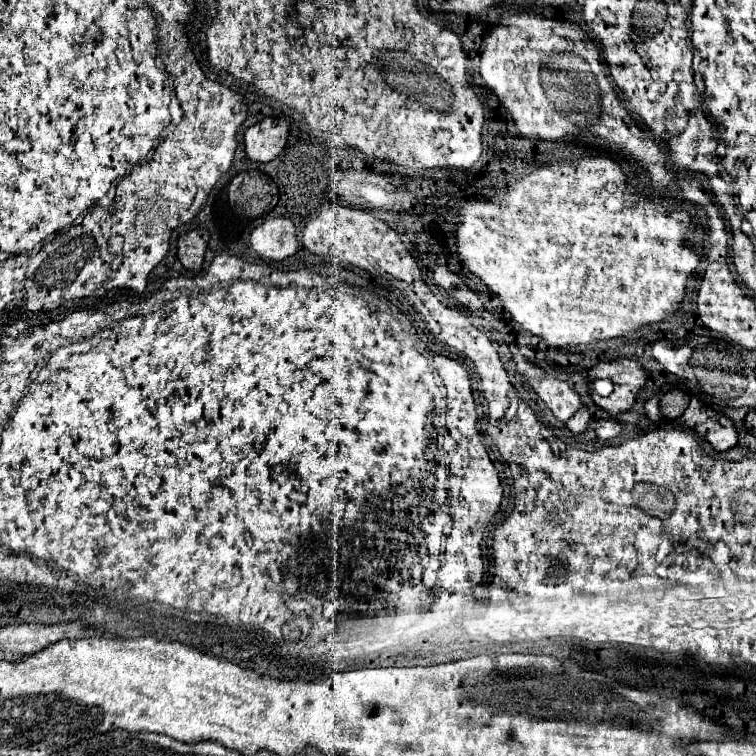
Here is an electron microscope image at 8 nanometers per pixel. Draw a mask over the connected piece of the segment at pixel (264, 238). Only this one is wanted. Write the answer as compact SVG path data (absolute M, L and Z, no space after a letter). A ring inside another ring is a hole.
M271 218L251 234L251 248L269 260L281 262L299 250L297 230L289 218Z

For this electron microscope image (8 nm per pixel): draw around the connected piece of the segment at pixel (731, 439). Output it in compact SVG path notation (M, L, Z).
M717 412L717 438L705 438L717 452L725 452L737 444L737 430L733 426L733 420Z

